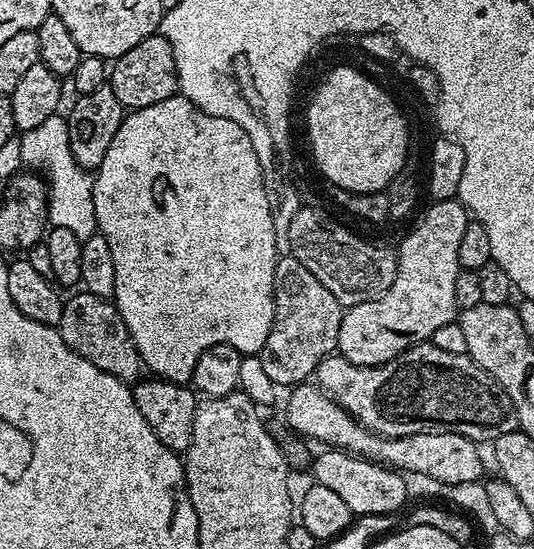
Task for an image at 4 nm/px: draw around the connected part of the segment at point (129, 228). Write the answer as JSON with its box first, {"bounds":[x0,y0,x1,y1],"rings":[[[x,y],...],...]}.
{"bounds":[92,97,278,384],"rings":[[[186,97],[158,100],[158,104],[150,104],[150,108],[125,113],[102,164],[94,171],[92,187],[92,217],[96,219],[98,233],[104,237],[106,244],[110,244],[114,259],[114,301],[122,320],[126,320],[126,328],[130,328],[130,336],[138,348],[141,363],[147,369],[149,366],[151,373],[165,382],[184,384],[191,379],[198,356],[202,356],[202,352],[211,346],[230,344],[238,348],[242,355],[259,355],[266,344],[266,336],[270,336],[270,324],[274,320],[274,272],[278,251],[270,200],[266,200],[266,184],[258,164],[258,152],[254,152],[250,136],[246,136],[246,132],[242,132],[234,120],[210,116]]]}

